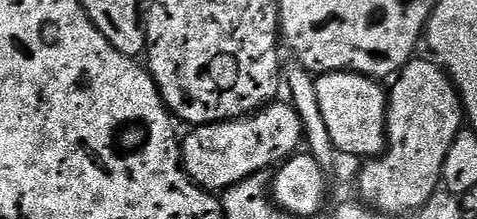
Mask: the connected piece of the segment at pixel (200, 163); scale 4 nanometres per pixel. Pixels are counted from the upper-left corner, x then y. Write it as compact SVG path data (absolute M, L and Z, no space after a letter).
M274 101L243 119L197 125L190 131L186 139L184 136L180 140L181 164L187 177L210 193L223 193L247 177L268 172L269 166L280 165L290 155L298 154L303 143L301 119L285 101Z

